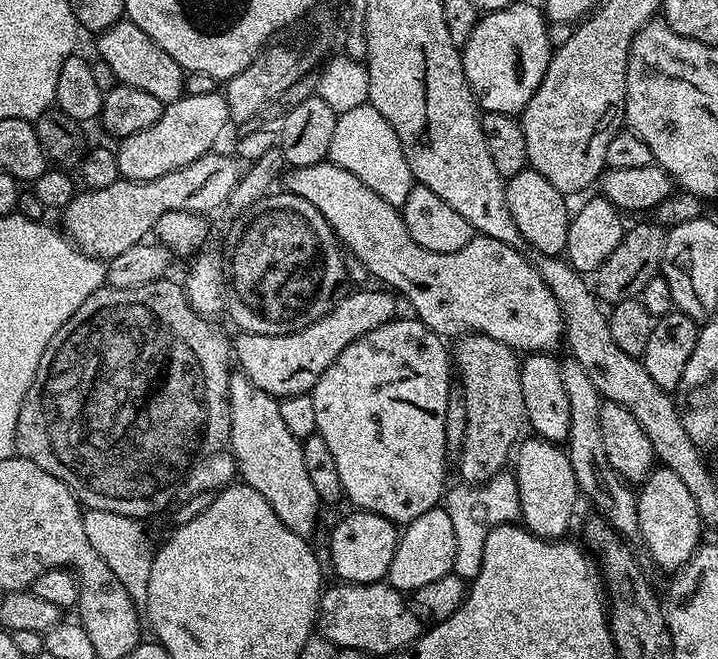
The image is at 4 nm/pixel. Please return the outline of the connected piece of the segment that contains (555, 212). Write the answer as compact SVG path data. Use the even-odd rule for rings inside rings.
M531 166L507 177L504 193L514 218L514 226L522 230L522 238L526 238L529 249L547 256L560 256L568 247L570 208L568 212L565 193L550 186L550 182L546 182L546 178L542 178L542 174L538 174Z

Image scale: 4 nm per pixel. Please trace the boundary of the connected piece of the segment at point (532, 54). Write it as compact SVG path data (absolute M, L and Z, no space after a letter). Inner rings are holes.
M514 2L497 12L481 15L474 34L462 46L462 59L468 85L484 112L507 116L523 113L552 60L554 44L548 41L548 27L543 11L532 4Z

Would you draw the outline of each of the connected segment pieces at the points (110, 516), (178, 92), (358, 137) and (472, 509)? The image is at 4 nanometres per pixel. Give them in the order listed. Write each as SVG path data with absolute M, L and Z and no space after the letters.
M89 508L84 512L86 538L90 538L90 546L94 546L94 550L98 550L98 558L102 558L102 562L106 562L106 566L114 570L114 578L118 578L118 582L126 586L135 604L144 606L148 602L154 544L148 541L148 532L140 524L143 523L137 517L114 514L106 510Z
M122 18L114 26L107 28L105 32L99 33L95 37L96 52L104 59L104 64L117 77L119 83L126 86L134 86L138 90L146 90L146 94L151 94L154 98L165 104L179 100L185 95L184 78L185 70L150 38L150 34L142 34L138 26L127 18Z
M369 103L337 115L328 160L350 170L350 174L362 178L370 190L397 206L406 202L414 186L412 171L410 166L406 166L406 154L402 154L402 142L398 142L394 126L390 126L390 122L386 122L386 118L382 118L382 114L378 114L378 110L374 110L374 106Z
M502 471L495 478L480 485L457 484L447 491L444 507L453 523L455 540L455 566L453 573L464 581L471 582L481 570L485 542L492 530L500 525L515 523L520 517L520 495L515 475Z

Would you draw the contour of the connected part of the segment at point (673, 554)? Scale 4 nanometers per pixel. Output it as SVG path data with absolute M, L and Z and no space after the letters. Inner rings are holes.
M657 466L653 468L647 480L639 485L636 501L638 502L638 526L640 527L639 539L644 540L653 562L658 567L665 568L668 574L679 572L680 567L693 556L702 543L702 537L700 537L702 521L698 514L698 506L694 502L694 494L690 494L690 490L682 483L682 478L674 474L674 470Z

